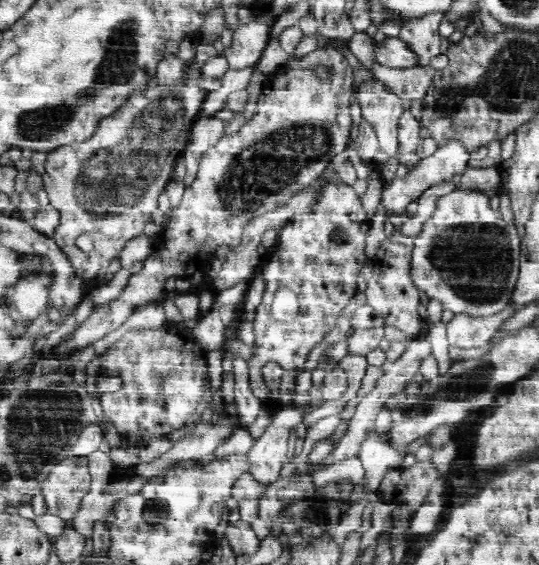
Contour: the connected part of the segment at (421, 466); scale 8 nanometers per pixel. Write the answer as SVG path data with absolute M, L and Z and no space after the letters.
M428 460L417 461L409 469L386 474L378 488L379 493L386 502L407 504L407 508L413 509L427 501L428 491L438 481L435 472Z

